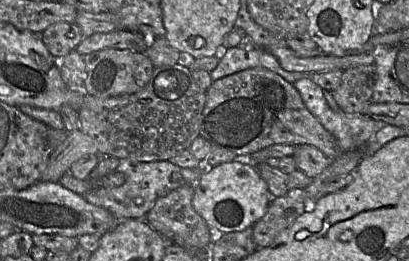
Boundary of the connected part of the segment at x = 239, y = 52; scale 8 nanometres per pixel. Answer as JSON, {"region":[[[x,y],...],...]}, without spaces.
{"region":[[[247,39],[239,47],[229,48],[219,60],[217,67],[210,73],[212,82],[223,77],[253,68],[264,68],[280,75],[292,85],[310,74],[289,72],[282,68],[270,51],[258,48]]]}

